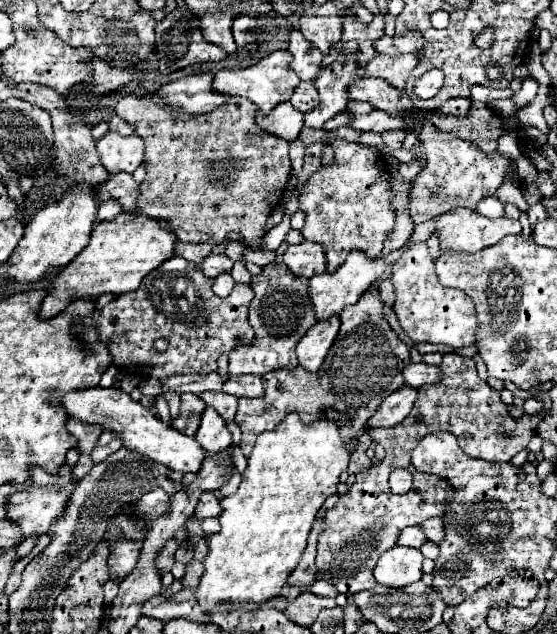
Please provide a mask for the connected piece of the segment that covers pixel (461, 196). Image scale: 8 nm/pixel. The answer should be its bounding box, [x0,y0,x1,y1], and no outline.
[408,122,510,224]

